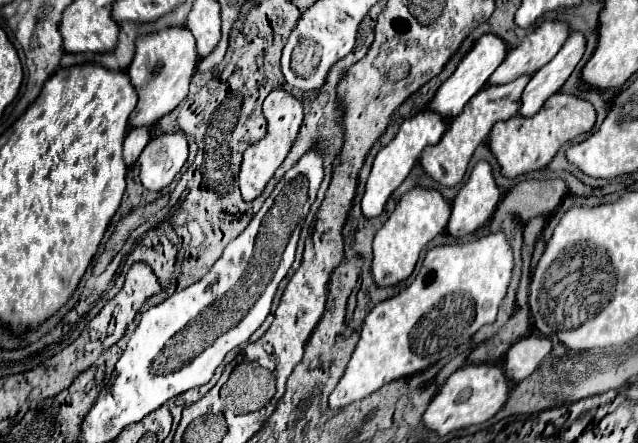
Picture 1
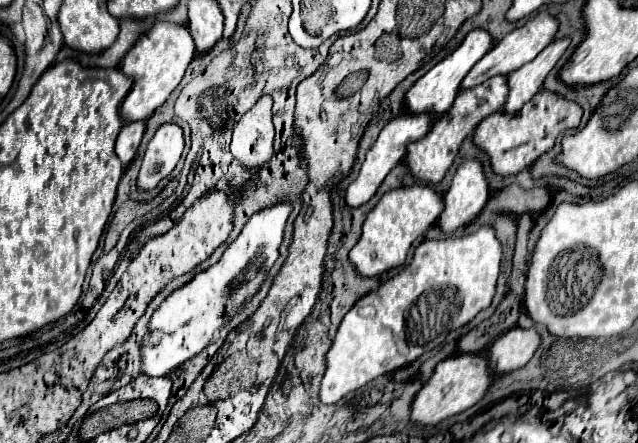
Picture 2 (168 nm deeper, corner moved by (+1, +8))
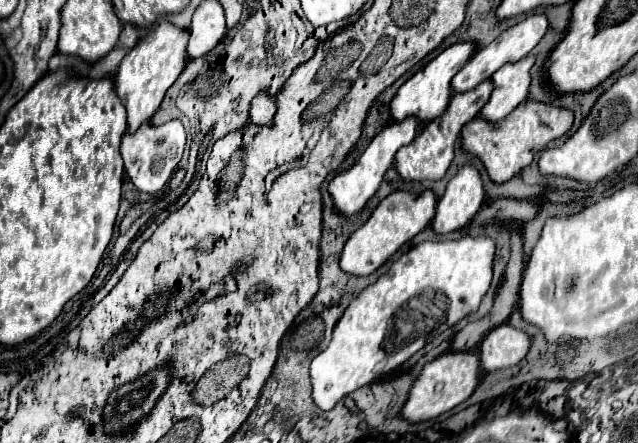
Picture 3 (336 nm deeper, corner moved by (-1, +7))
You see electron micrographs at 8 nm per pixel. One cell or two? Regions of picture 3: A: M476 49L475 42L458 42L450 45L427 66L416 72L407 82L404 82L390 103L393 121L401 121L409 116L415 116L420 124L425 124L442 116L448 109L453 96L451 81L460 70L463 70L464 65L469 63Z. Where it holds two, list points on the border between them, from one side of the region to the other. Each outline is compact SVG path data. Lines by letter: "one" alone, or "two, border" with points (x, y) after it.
A: one

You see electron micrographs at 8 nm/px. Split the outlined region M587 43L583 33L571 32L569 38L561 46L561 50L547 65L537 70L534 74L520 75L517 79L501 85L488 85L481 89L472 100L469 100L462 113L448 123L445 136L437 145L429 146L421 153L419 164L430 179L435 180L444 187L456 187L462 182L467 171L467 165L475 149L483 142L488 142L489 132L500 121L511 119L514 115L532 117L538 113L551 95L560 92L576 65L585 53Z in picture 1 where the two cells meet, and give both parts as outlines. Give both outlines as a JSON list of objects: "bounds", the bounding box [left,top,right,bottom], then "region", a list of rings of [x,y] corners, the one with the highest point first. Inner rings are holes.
[{"bounds":[520,32,586,117],"region":[[[571,32],[559,53],[533,74],[520,99],[522,117],[532,117],[543,107],[549,96],[560,92],[581,61],[586,43],[583,33]]]},{"bounds":[419,74,533,187],"region":[[[533,74],[520,75],[509,83],[488,85],[474,95],[462,109],[462,113],[448,123],[448,129],[441,141],[422,151],[419,164],[425,174],[444,187],[456,187],[461,183],[475,149],[483,142],[488,142],[488,134],[495,124],[520,114],[520,99],[530,78],[533,78]]]}]

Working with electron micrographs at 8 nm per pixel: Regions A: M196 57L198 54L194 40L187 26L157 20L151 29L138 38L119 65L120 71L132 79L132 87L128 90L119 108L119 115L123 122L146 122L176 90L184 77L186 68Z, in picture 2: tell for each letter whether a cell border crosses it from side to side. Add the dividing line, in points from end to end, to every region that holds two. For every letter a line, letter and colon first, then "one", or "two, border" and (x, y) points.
A: one

